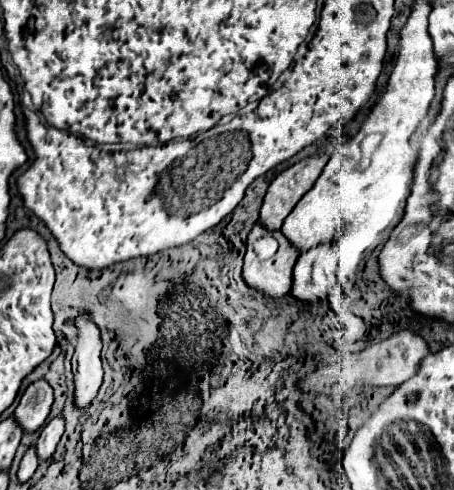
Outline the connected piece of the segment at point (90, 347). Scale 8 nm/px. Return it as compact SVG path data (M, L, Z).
M81 312L75 320L75 326L79 330L77 346L73 354L73 376L75 376L75 402L79 408L87 408L91 400L95 398L101 380L103 380L103 368L101 368L101 334L99 326L91 320L91 314Z

